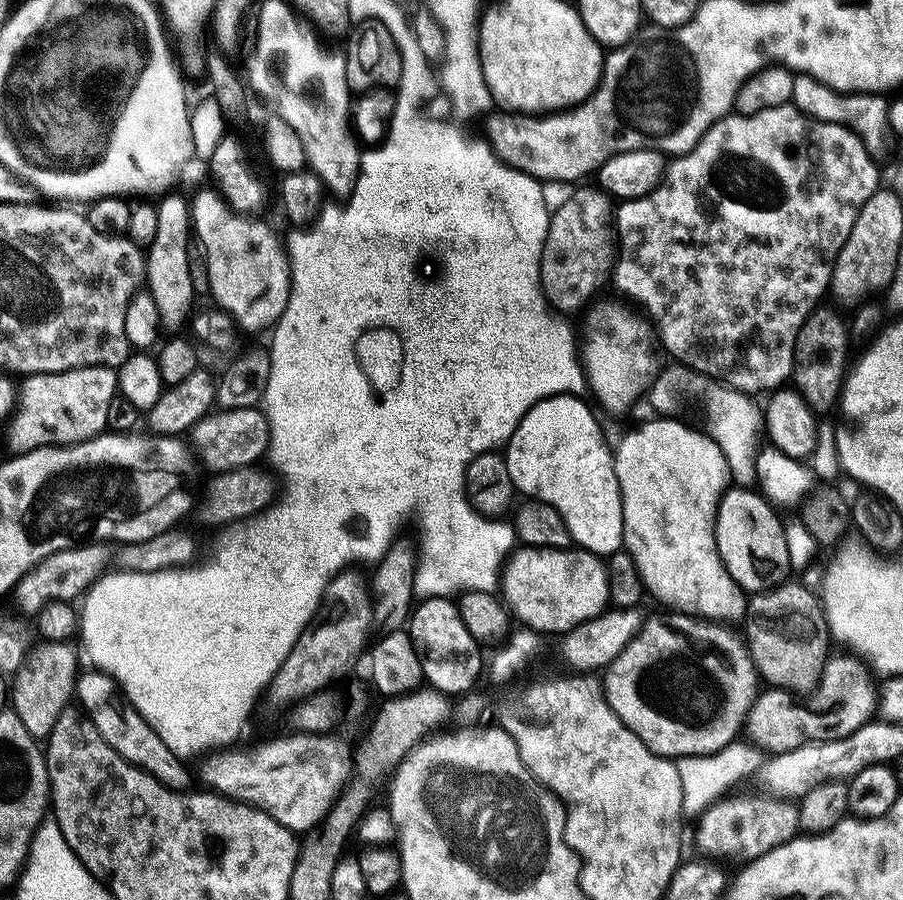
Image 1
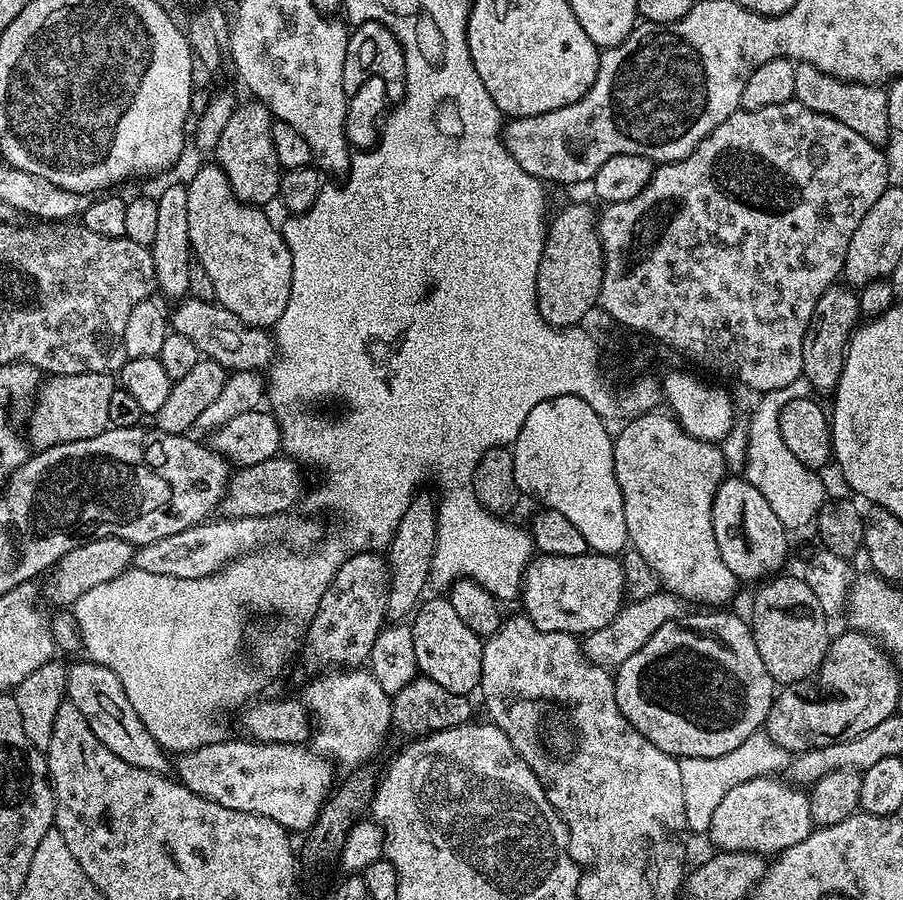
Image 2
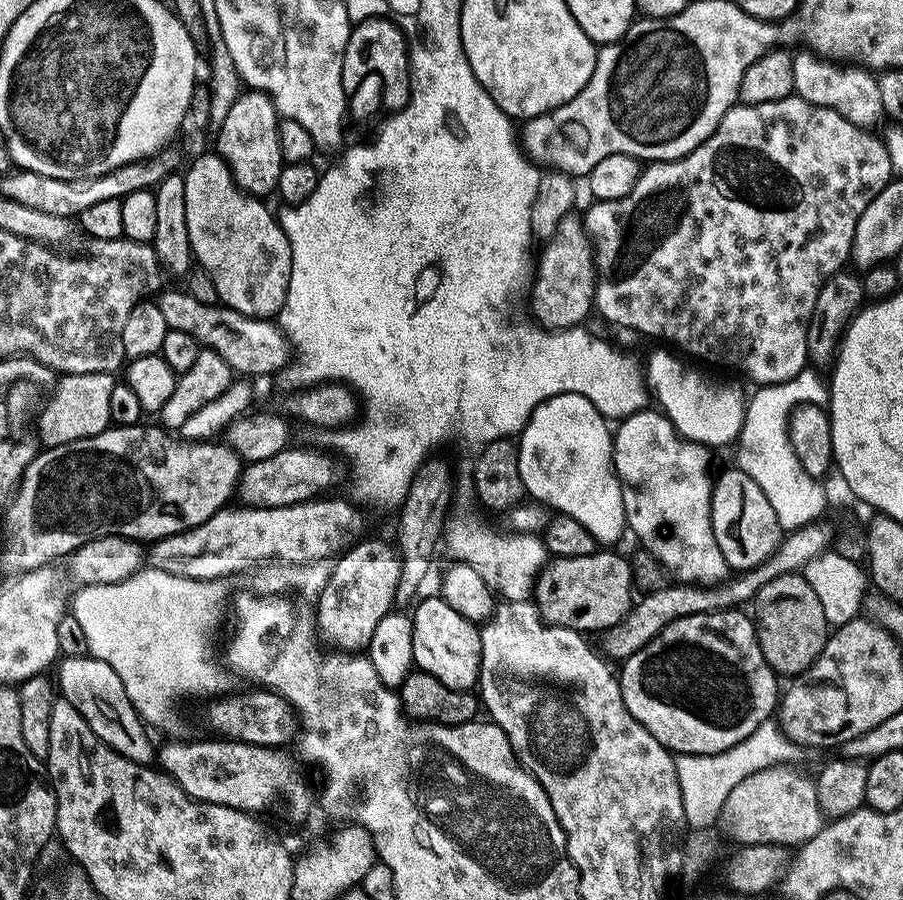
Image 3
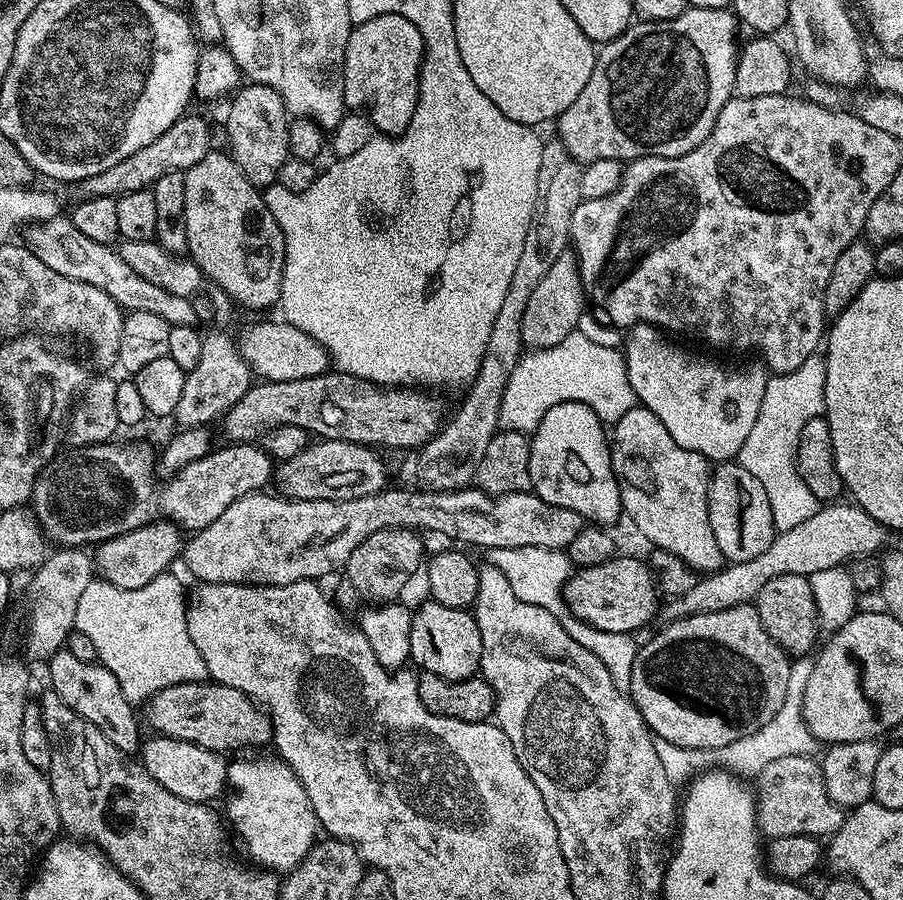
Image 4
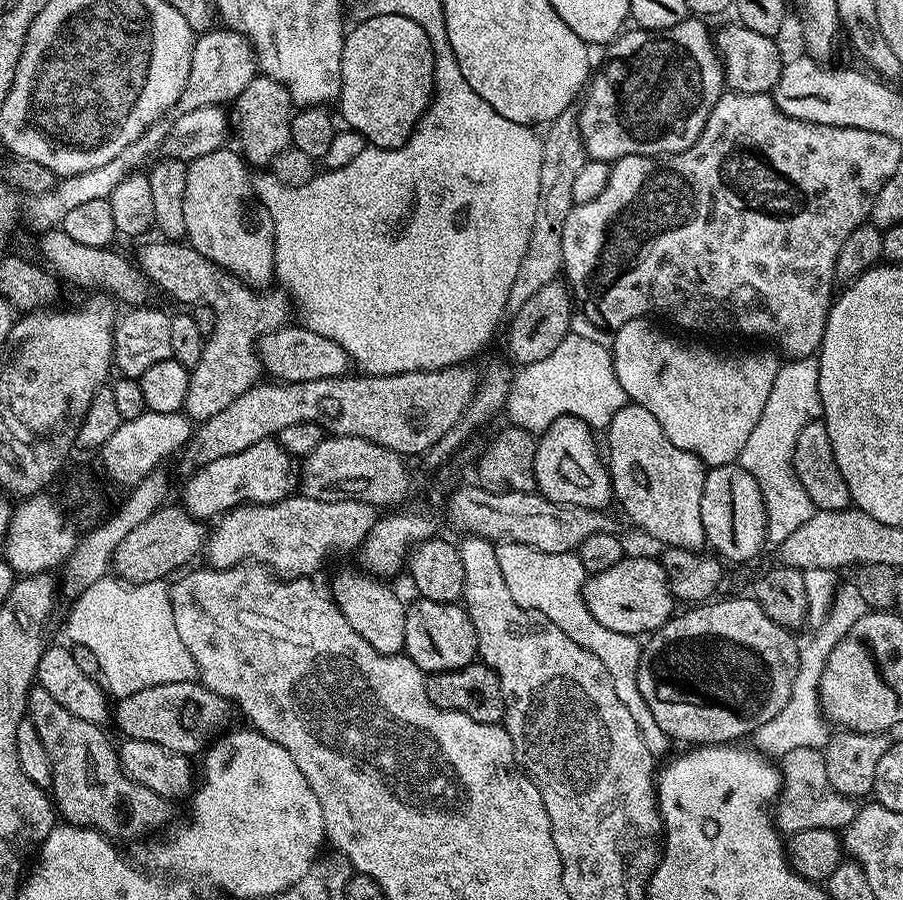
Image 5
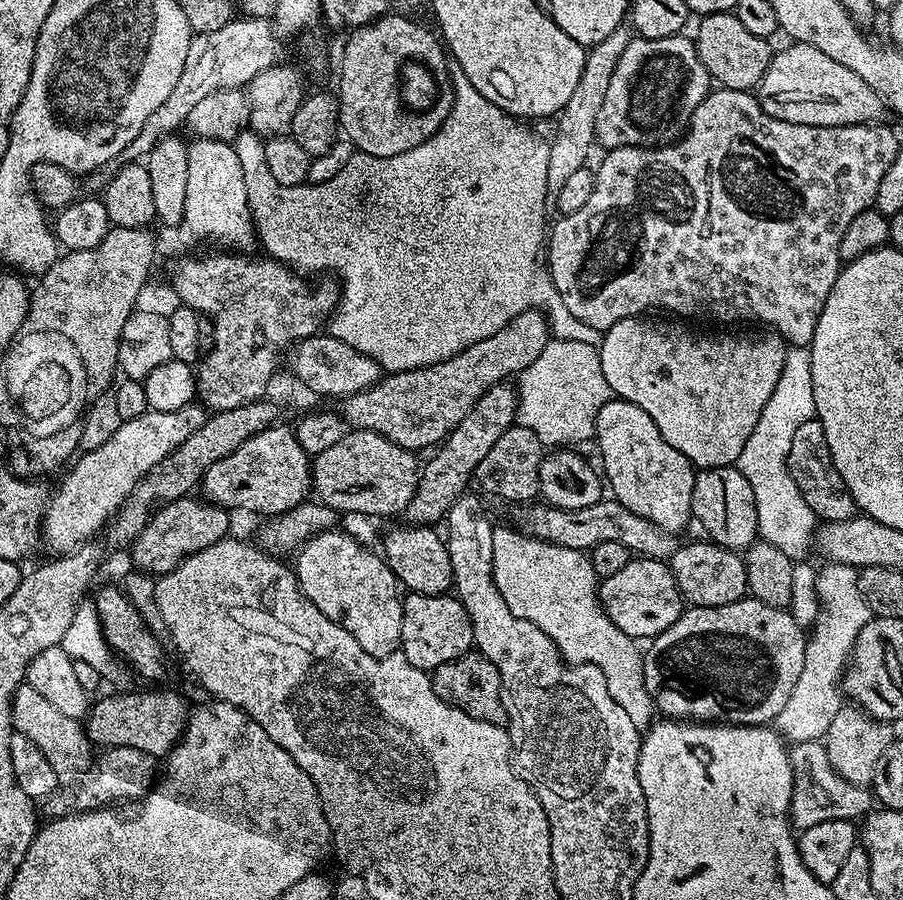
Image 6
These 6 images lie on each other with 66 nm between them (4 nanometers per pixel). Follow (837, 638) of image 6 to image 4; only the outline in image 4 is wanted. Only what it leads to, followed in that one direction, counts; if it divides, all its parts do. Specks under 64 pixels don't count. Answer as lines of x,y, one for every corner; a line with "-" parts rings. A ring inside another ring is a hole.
798,656
792,660
789,685
786,686
786,698
779,708
777,714
770,718
766,725
760,726
751,734
730,742
727,746
716,748
696,748
675,746
674,743
666,741
661,736
653,736
654,750
661,759
662,770
670,778
672,784
680,786
693,779
697,774
711,768
719,768
732,772
733,775
750,776
759,775
770,762
775,759
786,758
792,754
799,756
817,757
822,750
820,740
814,738
805,724
802,714
802,702
804,701
806,682
810,680
813,673
815,661
808,656

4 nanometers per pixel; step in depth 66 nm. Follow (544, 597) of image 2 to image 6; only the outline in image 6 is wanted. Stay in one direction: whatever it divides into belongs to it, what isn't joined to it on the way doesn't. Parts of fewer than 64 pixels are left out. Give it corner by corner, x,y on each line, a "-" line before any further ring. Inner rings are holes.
629,558
618,574
610,574
610,578
599,581
598,591
610,622
614,622
622,634
633,638
651,638
670,630
686,611
685,598
678,590
678,582
674,582
671,567
664,560

